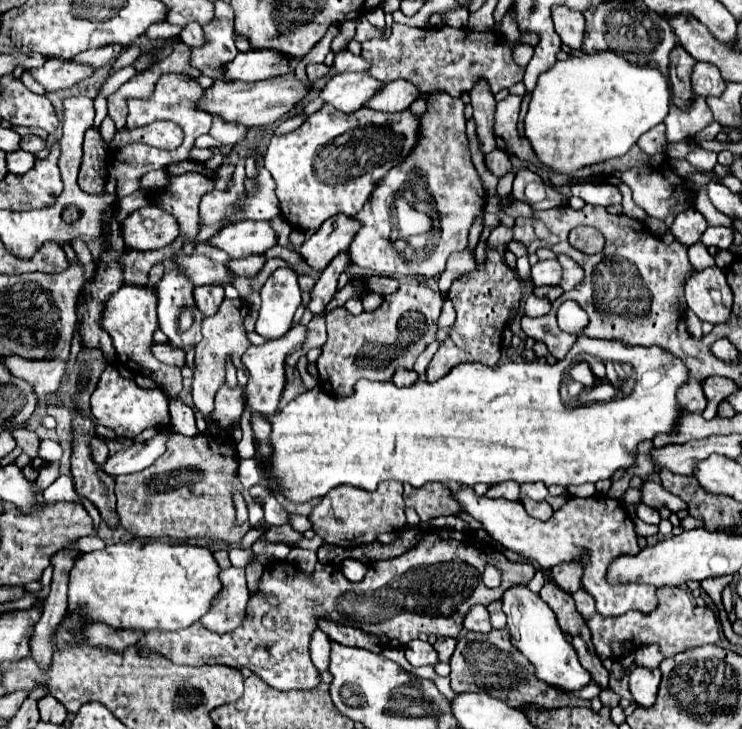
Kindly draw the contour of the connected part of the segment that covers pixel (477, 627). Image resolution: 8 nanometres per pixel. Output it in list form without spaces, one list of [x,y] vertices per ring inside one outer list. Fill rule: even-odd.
[[[482,605],[472,607],[470,613],[464,617],[464,629],[466,629],[466,631],[488,633],[488,631],[492,629],[492,625],[490,625],[490,619],[488,619],[488,611],[486,611],[486,607],[482,607]]]

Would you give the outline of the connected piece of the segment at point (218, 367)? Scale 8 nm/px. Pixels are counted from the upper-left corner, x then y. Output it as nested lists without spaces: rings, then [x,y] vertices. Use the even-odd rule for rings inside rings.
[[[224,299],[222,305],[220,305],[220,311],[214,317],[204,317],[204,321],[202,321],[202,335],[204,335],[204,339],[196,345],[192,395],[194,395],[194,405],[204,415],[208,415],[214,409],[214,405],[212,405],[214,395],[216,395],[216,391],[224,383],[224,377],[226,377],[226,357],[230,357],[230,361],[232,361],[232,365],[236,369],[242,369],[242,371],[248,373],[248,369],[242,363],[242,355],[252,345],[250,339],[248,339],[248,333],[244,329],[244,317],[246,315],[248,315],[248,303],[234,301],[234,299]]]

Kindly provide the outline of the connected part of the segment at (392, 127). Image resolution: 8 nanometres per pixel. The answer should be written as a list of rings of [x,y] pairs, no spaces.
[[[322,107],[314,115],[310,115],[296,131],[284,135],[284,137],[272,137],[268,151],[264,155],[264,167],[272,173],[276,181],[276,197],[280,203],[280,213],[286,223],[290,223],[292,229],[304,231],[304,233],[316,233],[320,225],[338,215],[350,215],[354,217],[364,201],[368,199],[374,185],[386,175],[386,171],[398,161],[402,161],[410,149],[416,143],[418,135],[418,117],[410,111],[400,113],[380,113],[370,111],[366,107],[354,111],[354,113],[342,113],[334,107]]]

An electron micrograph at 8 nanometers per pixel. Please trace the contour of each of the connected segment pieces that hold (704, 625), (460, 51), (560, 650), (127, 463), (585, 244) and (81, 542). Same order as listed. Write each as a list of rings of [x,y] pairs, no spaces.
[[[660,587],[656,591],[658,607],[650,613],[628,611],[620,617],[602,617],[596,611],[594,597],[590,597],[590,593],[586,593],[584,589],[572,593],[572,597],[574,597],[578,613],[584,617],[584,621],[592,633],[592,643],[594,643],[596,655],[602,661],[612,659],[612,657],[622,659],[624,655],[634,653],[636,649],[644,647],[644,645],[658,645],[664,657],[674,657],[680,651],[688,651],[698,645],[720,641],[720,627],[718,627],[718,619],[712,613],[712,609],[692,605],[688,591],[680,589],[680,587]]]
[[[394,23],[390,27],[390,39],[378,37],[362,43],[362,57],[370,63],[368,75],[380,83],[404,79],[414,83],[420,93],[440,89],[452,97],[460,97],[464,91],[470,91],[480,77],[490,83],[492,93],[508,89],[524,77],[524,69],[518,67],[512,59],[508,41],[504,41],[494,31],[476,33],[468,27],[454,29],[448,25],[426,31]]]
[[[512,585],[502,595],[504,613],[508,617],[508,631],[516,649],[520,649],[536,669],[536,677],[560,687],[564,691],[578,691],[590,683],[590,673],[580,665],[574,647],[564,639],[558,619],[546,603],[542,603],[538,593],[532,593],[526,585]]]
[[[162,429],[150,441],[134,443],[132,447],[108,457],[108,461],[102,469],[114,477],[124,475],[124,473],[138,473],[138,471],[150,467],[160,455],[164,455],[162,451],[166,451],[166,443],[172,435],[174,435],[172,429]]]
[[[576,227],[568,235],[568,243],[588,255],[600,253],[604,247],[596,247],[596,229],[594,227]]]
[[[92,535],[92,537],[82,537],[76,541],[76,547],[82,551],[82,553],[88,553],[88,551],[94,551],[94,549],[102,549],[104,543],[98,535]]]

